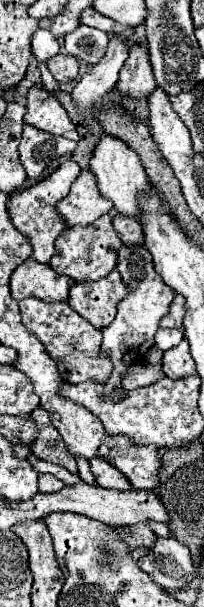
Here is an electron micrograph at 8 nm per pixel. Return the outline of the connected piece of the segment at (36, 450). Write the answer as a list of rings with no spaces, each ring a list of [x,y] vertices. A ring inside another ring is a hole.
[[[38,407],[32,411],[32,419],[38,427],[38,437],[36,441],[30,445],[30,451],[44,461],[56,463],[64,469],[68,469],[70,473],[78,473],[76,467],[76,459],[72,455],[68,455],[68,449],[64,447],[64,441],[60,439],[60,433],[56,431],[56,427],[50,423],[50,415],[46,409]]]

